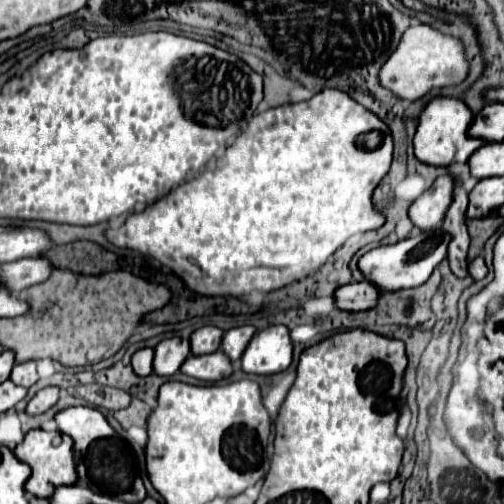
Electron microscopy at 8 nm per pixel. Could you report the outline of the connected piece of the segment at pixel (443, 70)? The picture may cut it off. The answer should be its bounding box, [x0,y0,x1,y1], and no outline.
[379,23,467,101]

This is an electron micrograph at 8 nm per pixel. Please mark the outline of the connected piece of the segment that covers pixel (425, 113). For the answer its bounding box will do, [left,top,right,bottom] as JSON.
[413,95,485,167]

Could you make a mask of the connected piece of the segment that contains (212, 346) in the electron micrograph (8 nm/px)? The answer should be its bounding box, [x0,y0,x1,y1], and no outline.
[191,327,223,355]

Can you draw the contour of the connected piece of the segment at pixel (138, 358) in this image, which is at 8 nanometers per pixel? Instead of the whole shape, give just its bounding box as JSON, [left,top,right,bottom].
[131,349,153,375]

